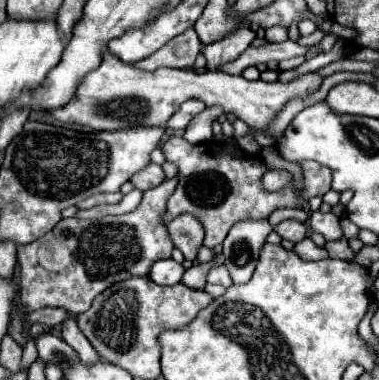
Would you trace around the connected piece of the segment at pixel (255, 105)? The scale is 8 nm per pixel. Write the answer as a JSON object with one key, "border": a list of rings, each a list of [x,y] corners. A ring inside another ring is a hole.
{"border":[[[104,53],[102,65],[88,73],[86,79],[78,85],[76,99],[60,109],[52,109],[52,117],[70,123],[70,125],[86,125],[94,131],[116,131],[116,129],[130,129],[130,127],[152,127],[152,125],[166,125],[166,121],[176,113],[176,109],[188,99],[200,99],[208,107],[220,105],[226,113],[234,113],[242,119],[248,127],[256,131],[268,131],[270,121],[284,109],[290,99],[306,97],[318,91],[322,85],[322,75],[306,73],[298,75],[296,79],[282,83],[266,83],[262,79],[248,81],[240,75],[228,75],[218,71],[186,71],[186,69],[168,69],[162,67],[154,73],[144,73],[130,63],[122,63],[120,59]]]}

